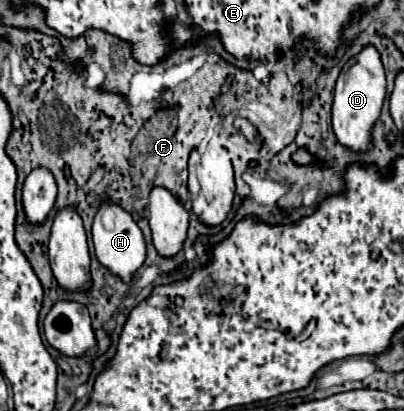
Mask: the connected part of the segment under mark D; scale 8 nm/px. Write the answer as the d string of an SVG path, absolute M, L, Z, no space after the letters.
M368 44L356 54L354 64L344 66L340 70L340 76L336 82L336 94L334 94L334 106L332 106L332 128L338 142L342 142L352 150L368 150L370 130L380 116L384 98L386 98L386 74L380 60L380 52L376 50L376 46Z

